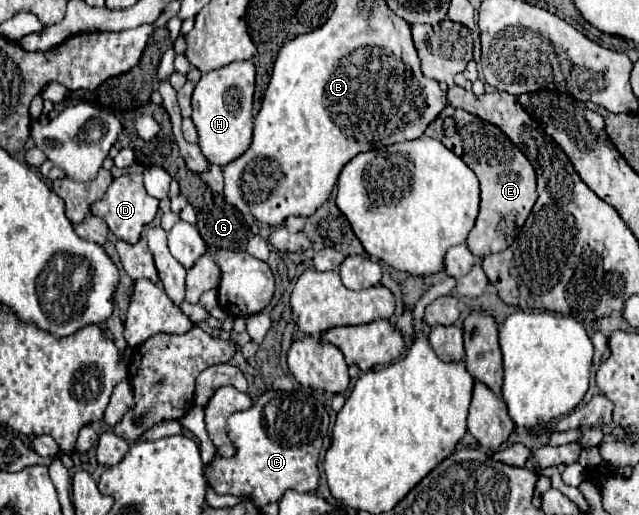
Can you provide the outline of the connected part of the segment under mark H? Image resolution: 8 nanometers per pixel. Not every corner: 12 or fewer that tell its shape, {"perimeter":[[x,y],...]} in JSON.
{"perimeter":[[254,64],[202,74],[192,120],[206,160],[252,142]]}

